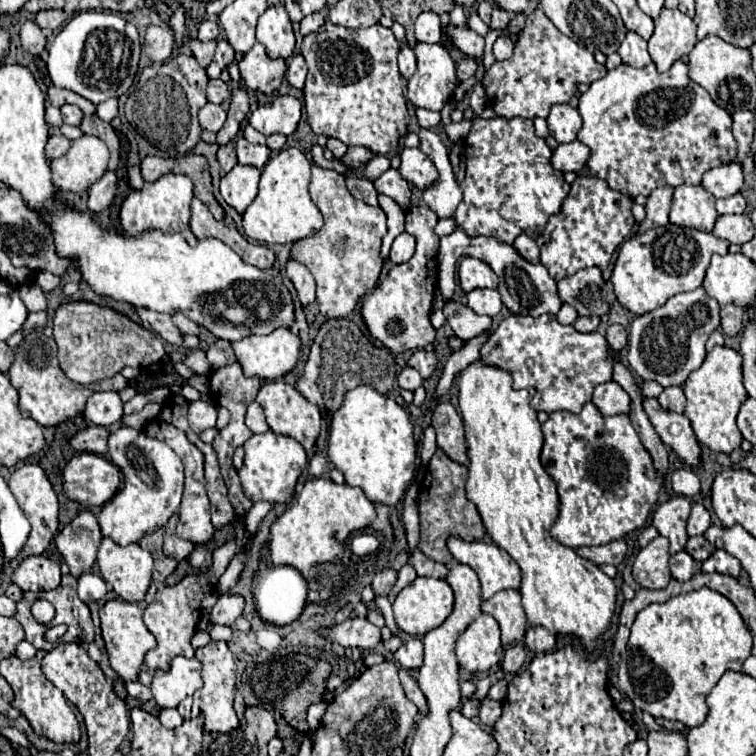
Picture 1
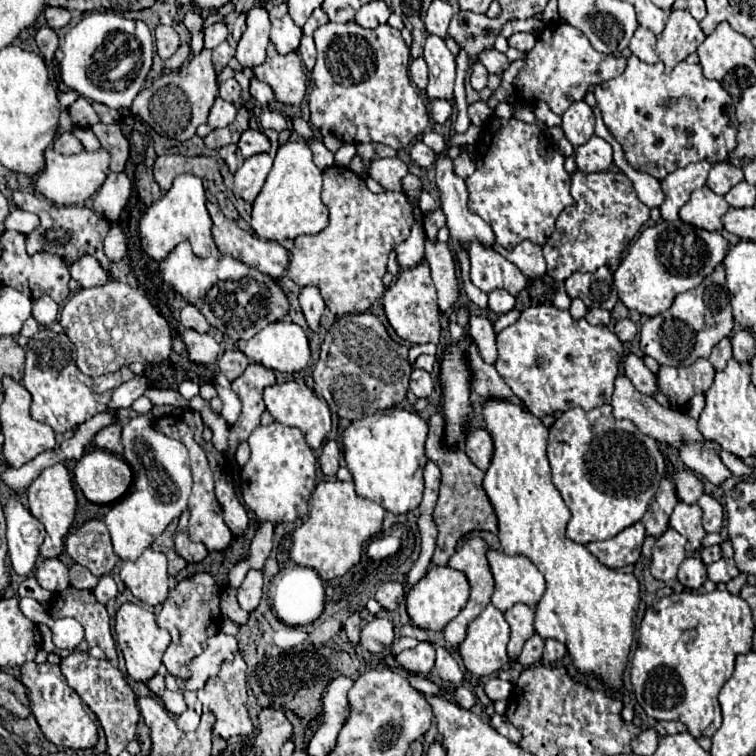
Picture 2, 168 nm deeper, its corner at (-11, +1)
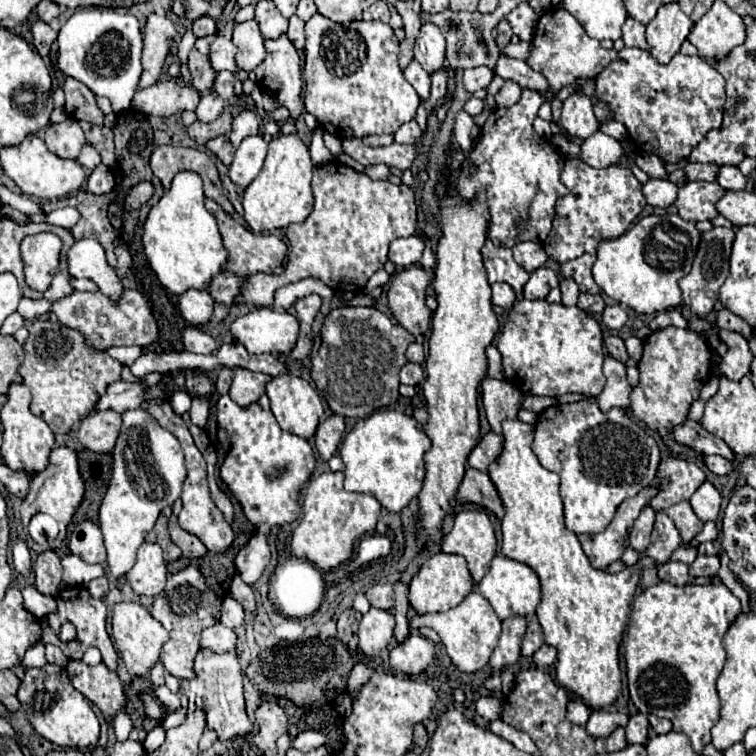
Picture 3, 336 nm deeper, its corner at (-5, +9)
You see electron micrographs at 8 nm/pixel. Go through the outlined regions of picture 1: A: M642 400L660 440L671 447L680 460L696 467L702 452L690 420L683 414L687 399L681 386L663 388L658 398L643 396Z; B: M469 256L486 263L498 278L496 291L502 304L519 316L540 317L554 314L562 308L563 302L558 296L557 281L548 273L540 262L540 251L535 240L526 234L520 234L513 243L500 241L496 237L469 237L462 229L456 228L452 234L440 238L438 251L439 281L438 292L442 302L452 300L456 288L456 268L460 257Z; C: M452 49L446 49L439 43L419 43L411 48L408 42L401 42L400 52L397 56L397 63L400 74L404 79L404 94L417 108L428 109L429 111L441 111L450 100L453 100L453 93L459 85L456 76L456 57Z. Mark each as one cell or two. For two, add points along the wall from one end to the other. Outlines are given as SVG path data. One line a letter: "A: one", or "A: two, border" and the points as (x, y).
A: two, border (657, 398), (656, 400), (663, 408), (682, 414)
B: two, border (511, 243), (525, 259), (539, 262)
C: two, border (413, 48), (416, 68), (405, 81)

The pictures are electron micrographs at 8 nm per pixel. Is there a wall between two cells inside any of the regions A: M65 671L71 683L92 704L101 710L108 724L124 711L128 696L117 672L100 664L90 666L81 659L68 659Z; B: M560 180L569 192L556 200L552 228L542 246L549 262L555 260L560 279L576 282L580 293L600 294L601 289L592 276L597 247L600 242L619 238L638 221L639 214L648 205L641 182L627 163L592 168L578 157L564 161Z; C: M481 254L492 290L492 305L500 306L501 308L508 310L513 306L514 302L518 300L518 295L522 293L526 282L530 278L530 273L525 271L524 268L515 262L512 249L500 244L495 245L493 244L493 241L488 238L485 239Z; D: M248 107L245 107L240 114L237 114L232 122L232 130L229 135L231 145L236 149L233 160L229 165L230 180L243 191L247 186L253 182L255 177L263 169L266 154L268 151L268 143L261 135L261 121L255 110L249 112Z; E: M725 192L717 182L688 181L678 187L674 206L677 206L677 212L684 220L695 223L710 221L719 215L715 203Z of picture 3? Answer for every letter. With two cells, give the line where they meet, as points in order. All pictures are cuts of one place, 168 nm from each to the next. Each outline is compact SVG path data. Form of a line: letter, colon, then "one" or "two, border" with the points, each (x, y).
A: one
B: two, border (595, 255), (584, 253), (573, 259), (563, 261), (558, 266)
C: two, border (490, 284), (493, 282), (505, 282), (518, 294)
D: two, border (260, 134), (248, 135), (236, 148)
E: one

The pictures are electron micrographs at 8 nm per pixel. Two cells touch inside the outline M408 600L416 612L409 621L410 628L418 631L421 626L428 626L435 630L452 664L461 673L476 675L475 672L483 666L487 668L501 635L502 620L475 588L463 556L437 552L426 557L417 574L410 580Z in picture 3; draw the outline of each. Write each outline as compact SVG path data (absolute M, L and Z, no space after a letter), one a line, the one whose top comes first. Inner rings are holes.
M437 552L426 557L426 561L422 563L417 574L410 580L408 600L416 614L436 614L437 612L447 612L447 610L458 606L474 588L475 585L463 556Z
M474 588L455 608L436 614L416 614L410 619L409 626L412 630L417 631L421 626L428 626L435 630L440 637L440 643L445 646L452 664L461 673L476 675L477 670L488 666L489 659L491 659L501 635L502 620L495 614L495 610L488 600L478 592L478 589Z

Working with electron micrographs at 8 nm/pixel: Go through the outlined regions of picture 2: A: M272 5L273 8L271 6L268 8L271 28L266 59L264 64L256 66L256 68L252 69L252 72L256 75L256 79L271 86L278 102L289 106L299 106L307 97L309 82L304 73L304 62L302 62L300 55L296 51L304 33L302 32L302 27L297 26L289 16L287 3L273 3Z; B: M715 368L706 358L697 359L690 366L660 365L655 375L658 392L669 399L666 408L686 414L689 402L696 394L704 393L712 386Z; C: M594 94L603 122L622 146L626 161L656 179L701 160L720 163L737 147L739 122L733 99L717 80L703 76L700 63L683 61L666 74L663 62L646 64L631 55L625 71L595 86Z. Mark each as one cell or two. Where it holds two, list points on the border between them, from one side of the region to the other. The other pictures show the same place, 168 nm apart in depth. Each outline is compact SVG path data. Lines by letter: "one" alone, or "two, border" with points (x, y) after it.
A: two, border (270, 43), (280, 53), (295, 51)
B: one
C: one

